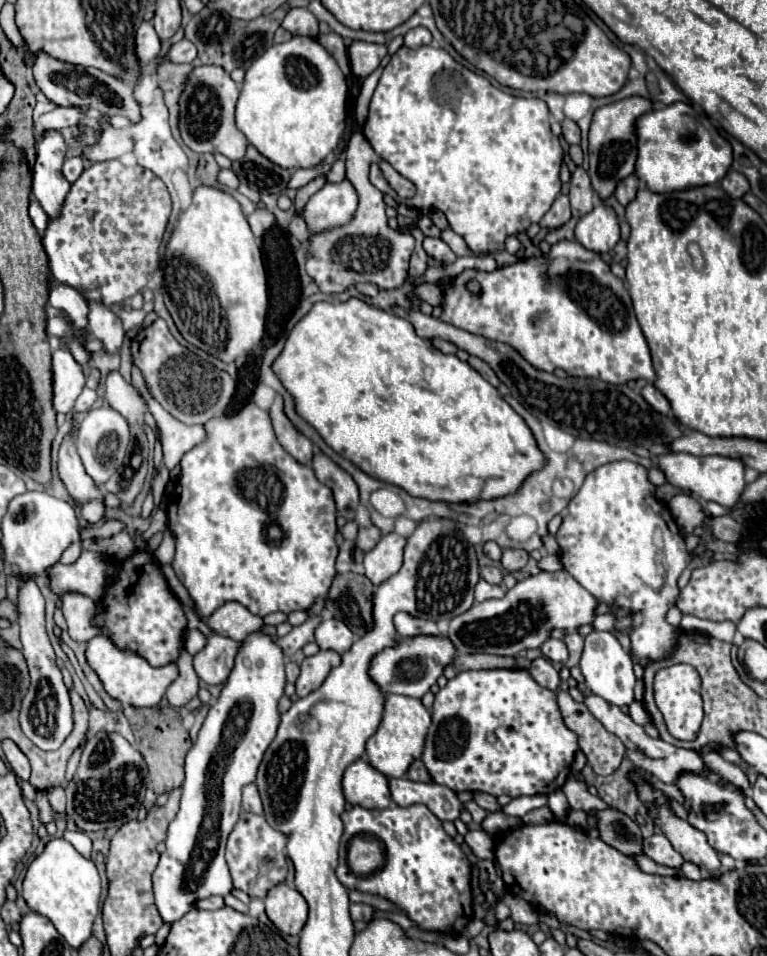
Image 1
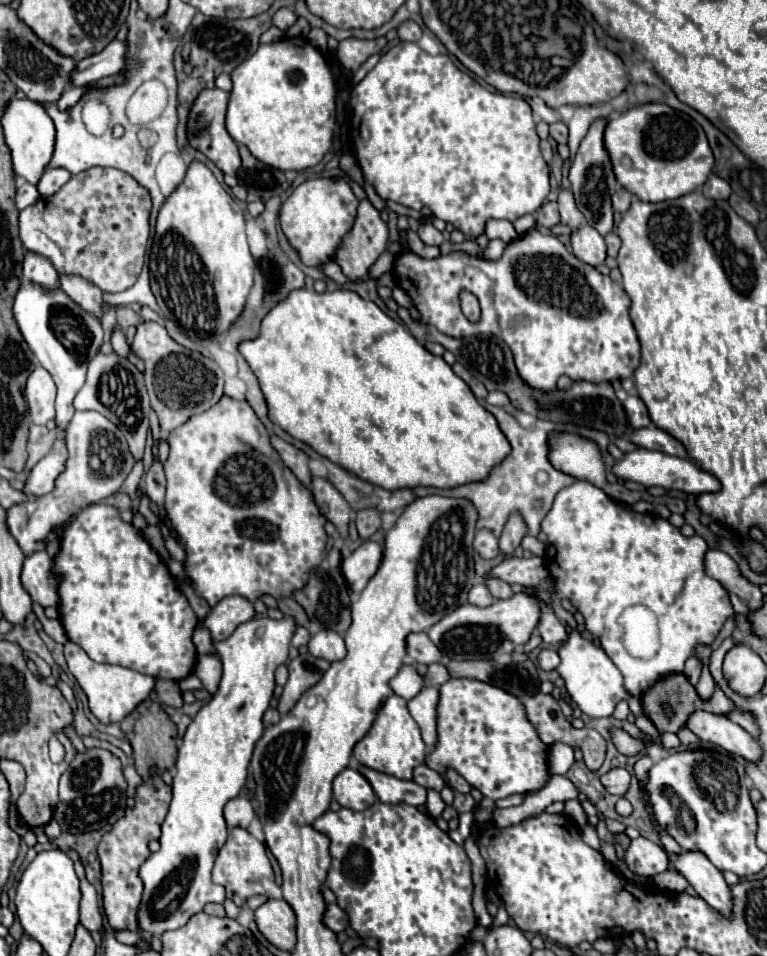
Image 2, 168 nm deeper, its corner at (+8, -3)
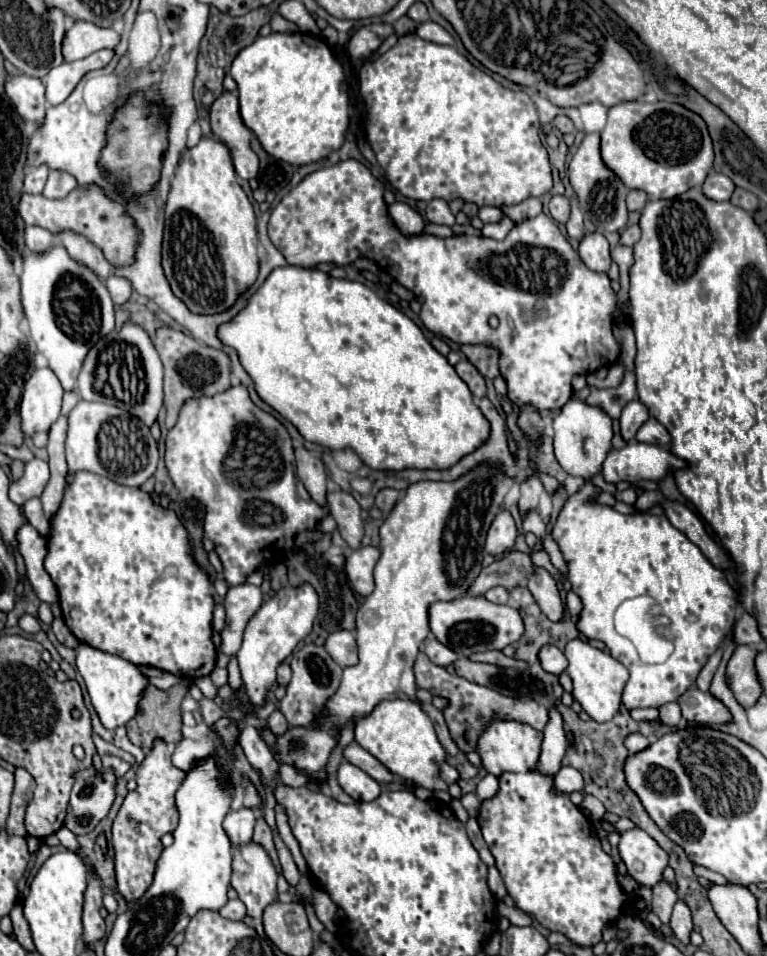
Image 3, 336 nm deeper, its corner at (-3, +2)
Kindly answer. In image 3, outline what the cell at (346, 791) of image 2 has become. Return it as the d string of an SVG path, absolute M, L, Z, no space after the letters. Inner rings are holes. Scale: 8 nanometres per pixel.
M348 761L338 767L338 783L354 801L374 801L380 795L380 785Z

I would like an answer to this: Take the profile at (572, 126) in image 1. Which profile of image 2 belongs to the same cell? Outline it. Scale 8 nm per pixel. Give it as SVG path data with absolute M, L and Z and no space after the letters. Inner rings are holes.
M563 122L551 124L551 126L549 126L549 134L551 134L551 138L553 138L555 142L559 142L559 144L565 144L565 142L567 142L567 126L565 126Z

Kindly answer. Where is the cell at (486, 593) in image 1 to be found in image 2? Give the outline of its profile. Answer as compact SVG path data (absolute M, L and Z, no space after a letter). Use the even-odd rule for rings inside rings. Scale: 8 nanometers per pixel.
M475 584L469 592L469 602L475 606L489 606L489 604L493 604L493 600L495 598L491 596L491 592L487 590L485 584Z

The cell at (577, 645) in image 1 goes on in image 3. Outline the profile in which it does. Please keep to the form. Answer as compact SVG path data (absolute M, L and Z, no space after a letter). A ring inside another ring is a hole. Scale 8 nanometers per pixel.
M542 567L536 569L536 573L532 575L532 579L528 579L528 589L534 597L534 601L538 603L538 607L542 609L542 613L552 621L558 623L564 617L564 603L560 599L560 591L556 581L550 577L550 573Z

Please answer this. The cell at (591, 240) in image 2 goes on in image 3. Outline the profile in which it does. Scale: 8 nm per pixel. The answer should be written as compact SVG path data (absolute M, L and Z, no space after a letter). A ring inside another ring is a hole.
M600 231L584 235L584 239L580 241L580 247L578 247L578 255L594 271L610 269L610 263L612 263L610 245L608 245L608 239Z

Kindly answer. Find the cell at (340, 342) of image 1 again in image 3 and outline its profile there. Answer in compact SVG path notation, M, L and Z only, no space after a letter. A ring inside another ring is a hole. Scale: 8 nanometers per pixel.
M280 267L270 273L270 277L264 281L264 285L250 297L248 305L232 319L228 325L220 327L218 331L222 343L234 347L240 355L242 367L248 371L248 375L254 379L256 391L264 403L268 403L274 411L278 411L284 419L288 419L304 439L318 443L322 447L328 447L332 451L340 449L352 449L364 465L370 469L390 469L390 471L402 471L402 469L450 469L454 467L464 455L474 453L478 447L482 447L488 441L490 435L490 421L484 417L484 413L474 405L474 395L468 389L468 385L458 377L456 369L448 363L444 355L440 355L430 341L424 337L420 327L394 309L388 301L380 299L370 287L348 281L348 279L334 279L322 271L302 269L302 267Z

